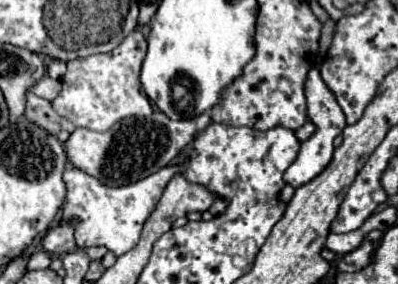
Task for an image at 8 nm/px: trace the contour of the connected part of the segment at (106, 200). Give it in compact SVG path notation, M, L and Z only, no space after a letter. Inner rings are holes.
M172 164L138 182L110 188L110 186L100 184L94 176L78 168L68 168L64 172L68 194L62 206L62 220L74 224L74 236L80 248L82 246L84 248L86 246L106 246L114 254L124 254L130 248L134 248L134 244L138 244L142 226L146 218L154 212L166 184L176 174L184 174L184 172L186 172L184 164Z

